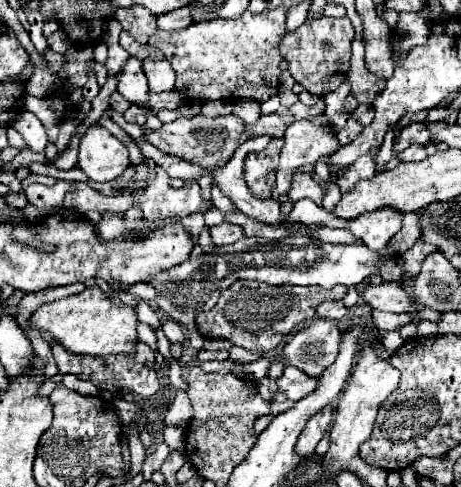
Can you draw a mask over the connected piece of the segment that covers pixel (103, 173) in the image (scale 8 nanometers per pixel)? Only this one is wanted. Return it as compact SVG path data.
M91 126L81 138L77 164L93 182L111 182L127 168L129 154L109 130Z

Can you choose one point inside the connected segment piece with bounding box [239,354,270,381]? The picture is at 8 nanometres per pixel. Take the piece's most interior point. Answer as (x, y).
(258, 368)

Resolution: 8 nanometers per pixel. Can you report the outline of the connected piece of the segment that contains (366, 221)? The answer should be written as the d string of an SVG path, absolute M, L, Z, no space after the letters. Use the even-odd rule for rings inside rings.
M375 210L371 214L361 214L355 222L345 222L343 228L361 238L367 248L381 250L399 232L401 222L403 214L399 214L399 210Z

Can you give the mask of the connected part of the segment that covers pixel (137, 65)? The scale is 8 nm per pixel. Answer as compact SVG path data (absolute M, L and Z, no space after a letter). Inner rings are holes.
M131 56L119 74L117 90L131 102L149 110L149 86L141 68L141 60Z

